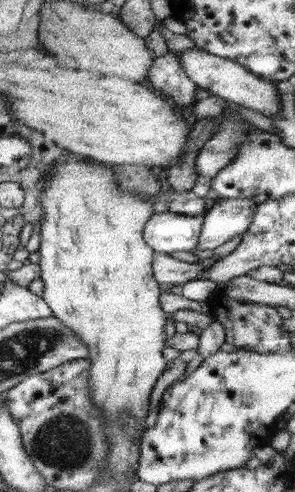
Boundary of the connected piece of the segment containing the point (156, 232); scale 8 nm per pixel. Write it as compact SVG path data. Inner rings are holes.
M165 211L154 213L143 230L143 238L158 254L192 251L200 241L204 214L188 216Z

